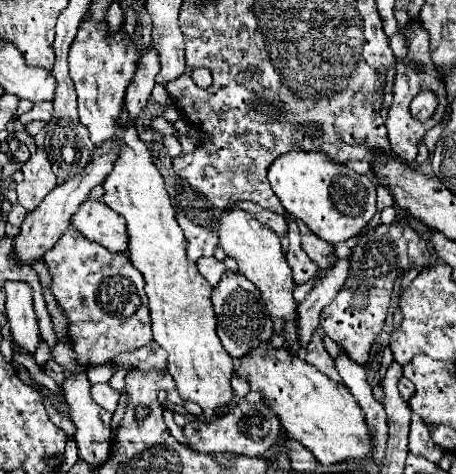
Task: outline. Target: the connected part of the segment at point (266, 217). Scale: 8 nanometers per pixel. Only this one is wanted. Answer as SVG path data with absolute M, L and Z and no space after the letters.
M230 202L230 206L226 210L232 210L232 208L242 208L244 212L248 212L252 218L256 218L260 224L272 228L278 236L286 236L286 220L282 214L276 214L272 210L264 210L262 206L256 206L254 202Z

